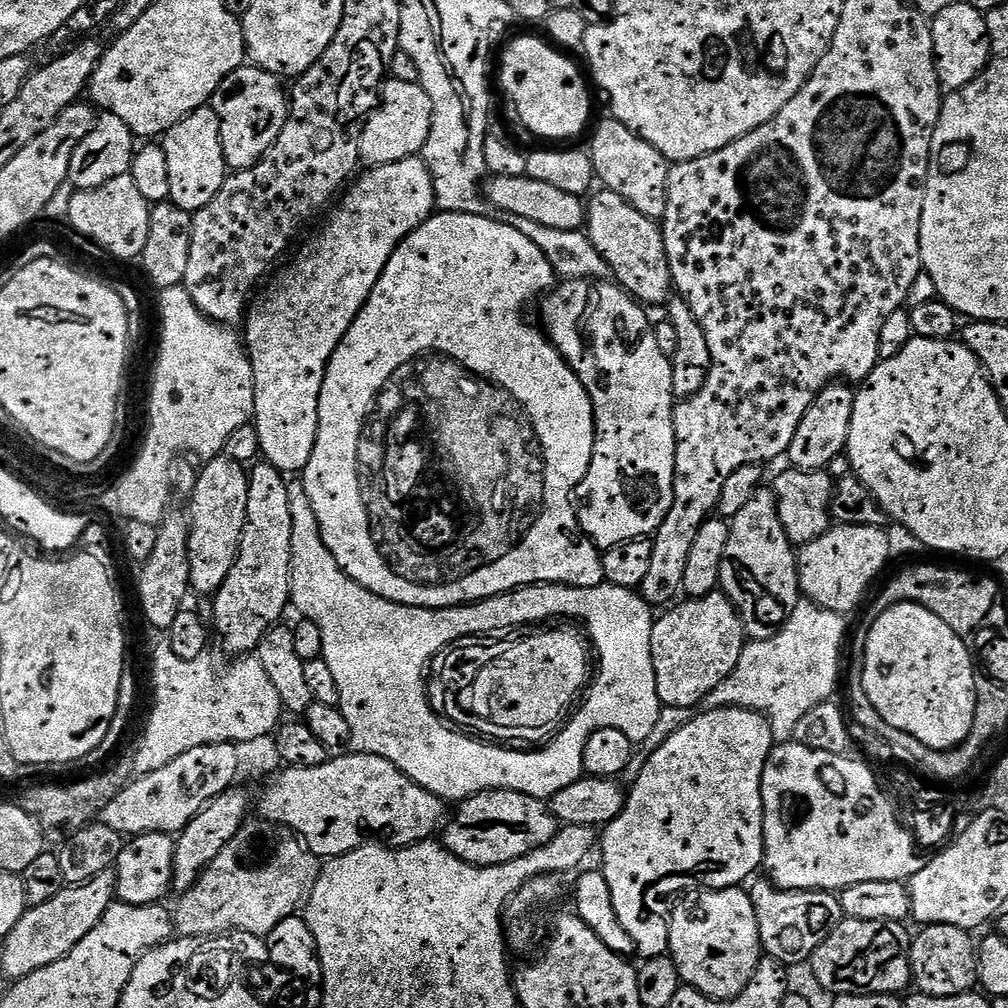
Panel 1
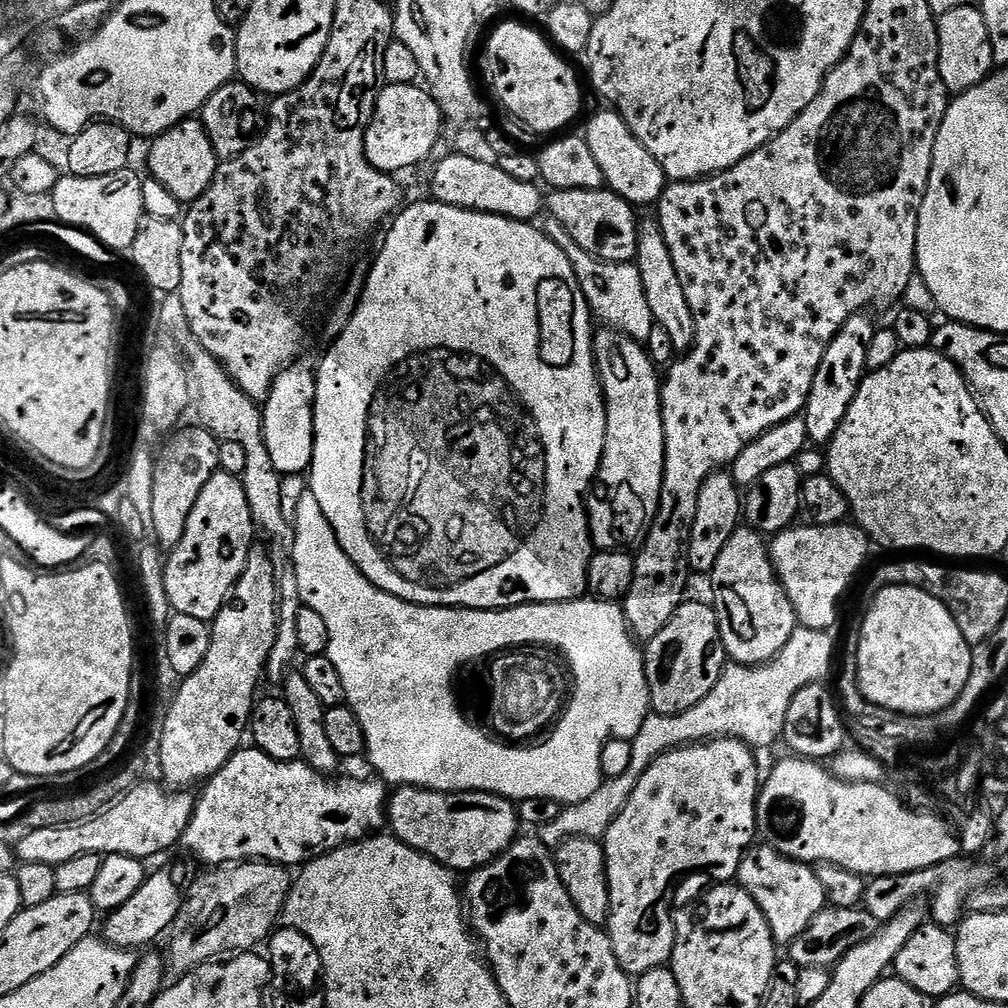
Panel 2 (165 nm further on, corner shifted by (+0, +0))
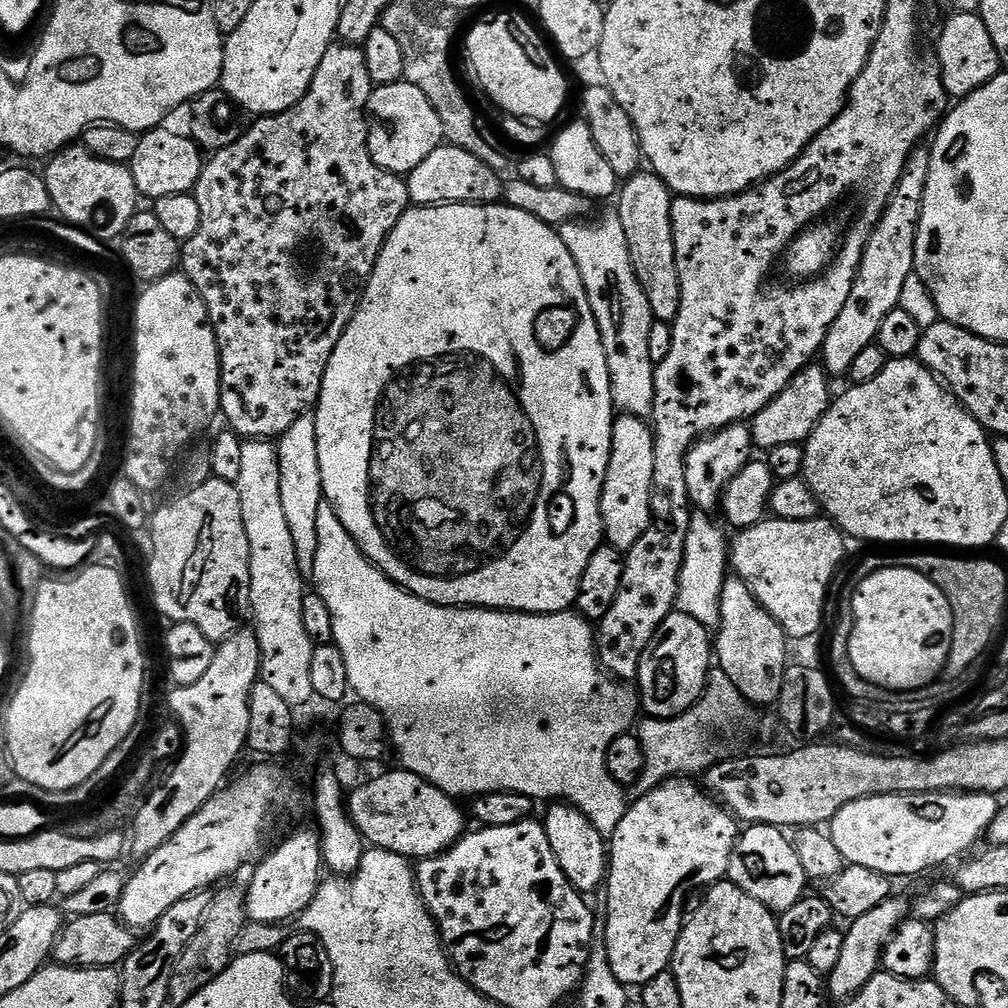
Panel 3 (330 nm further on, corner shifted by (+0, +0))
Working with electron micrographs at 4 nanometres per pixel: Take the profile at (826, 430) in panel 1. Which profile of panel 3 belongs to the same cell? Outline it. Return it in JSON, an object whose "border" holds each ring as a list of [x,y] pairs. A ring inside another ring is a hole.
{"border":[[[918,146],[912,151],[882,218],[875,221],[874,227],[869,231],[860,269],[850,290],[850,298],[846,298],[842,314],[834,318],[834,326],[830,326],[826,334],[822,367],[829,377],[836,378],[843,372],[844,375],[851,373],[858,354],[862,354],[866,346],[876,343],[876,335],[878,330],[882,330],[886,314],[900,306],[902,286],[906,283],[906,278],[914,275],[916,266],[916,235],[922,202],[926,198],[926,182],[930,178],[931,157],[932,149],[928,146]]]}

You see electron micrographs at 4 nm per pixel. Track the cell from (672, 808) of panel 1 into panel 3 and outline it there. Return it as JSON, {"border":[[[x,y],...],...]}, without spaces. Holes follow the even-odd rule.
{"border":[[[692,778],[667,780],[645,796],[631,801],[628,813],[610,837],[606,877],[608,920],[603,921],[604,943],[608,945],[610,970],[614,970],[618,982],[625,986],[643,986],[650,978],[658,978],[658,974],[669,971],[680,929],[686,923],[684,899],[695,888],[721,883],[727,877],[737,835],[736,817],[711,795],[705,794]]]}

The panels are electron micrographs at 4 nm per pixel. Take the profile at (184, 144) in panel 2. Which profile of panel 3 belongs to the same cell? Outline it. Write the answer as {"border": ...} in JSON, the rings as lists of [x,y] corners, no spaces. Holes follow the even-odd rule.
{"border":[[[161,126],[143,133],[130,165],[137,193],[141,197],[149,196],[149,201],[152,202],[158,198],[166,198],[166,194],[192,192],[206,163],[201,147],[191,135],[179,136],[178,133],[167,132],[166,129],[167,127]]]}

